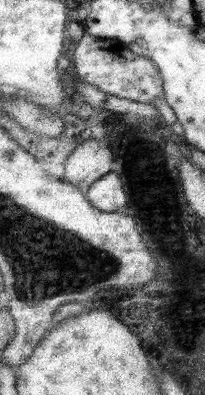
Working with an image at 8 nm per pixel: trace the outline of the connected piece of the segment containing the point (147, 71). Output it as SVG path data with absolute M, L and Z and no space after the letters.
M84 33L78 41L72 59L71 71L79 80L89 83L113 97L129 99L135 103L151 104L153 99L163 100L163 84L156 66L146 57L139 57L117 40L103 39Z

